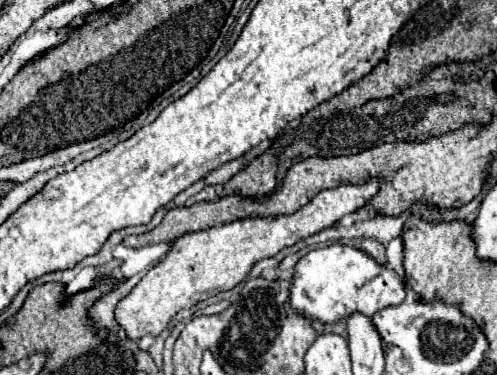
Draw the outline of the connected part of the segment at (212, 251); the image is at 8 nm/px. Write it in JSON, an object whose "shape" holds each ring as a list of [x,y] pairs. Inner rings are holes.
{"shape":[[[378,179],[364,185],[340,185],[336,189],[320,191],[312,201],[292,215],[278,217],[248,217],[220,227],[210,227],[202,231],[190,231],[170,243],[166,257],[154,265],[140,283],[118,301],[114,309],[114,319],[128,339],[136,341],[146,335],[160,335],[170,319],[198,301],[218,295],[222,291],[238,285],[250,271],[250,267],[264,259],[276,255],[280,249],[294,245],[322,229],[332,227],[340,217],[358,211],[378,193]]]}

